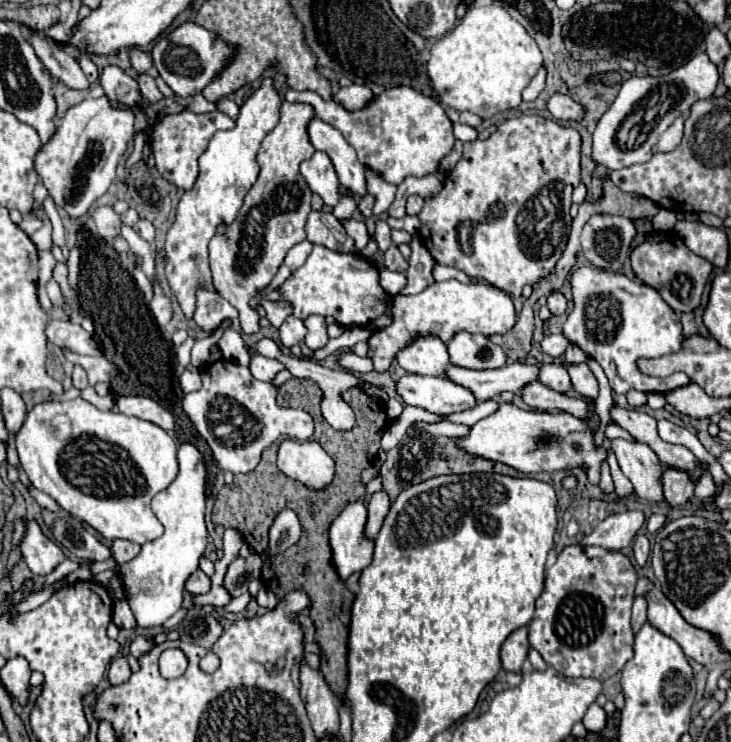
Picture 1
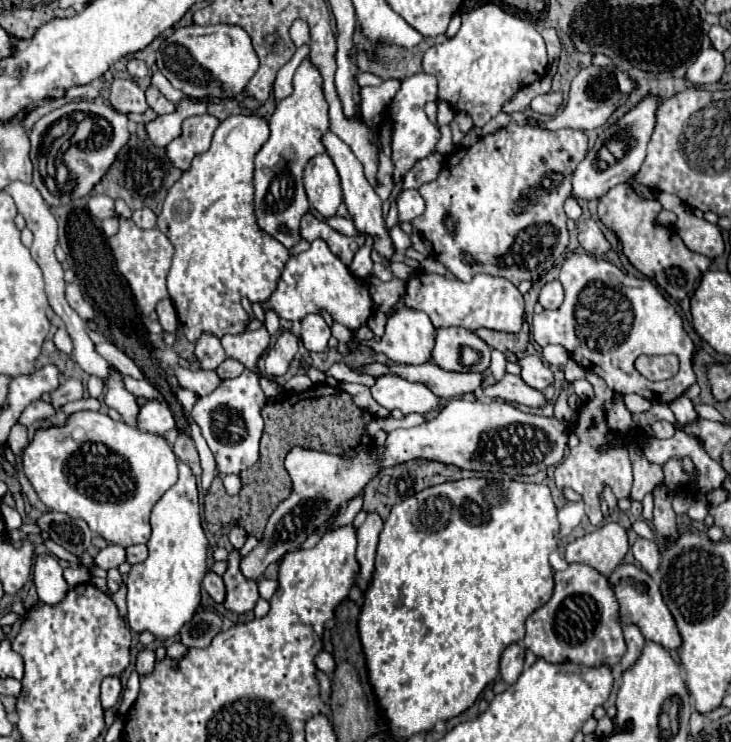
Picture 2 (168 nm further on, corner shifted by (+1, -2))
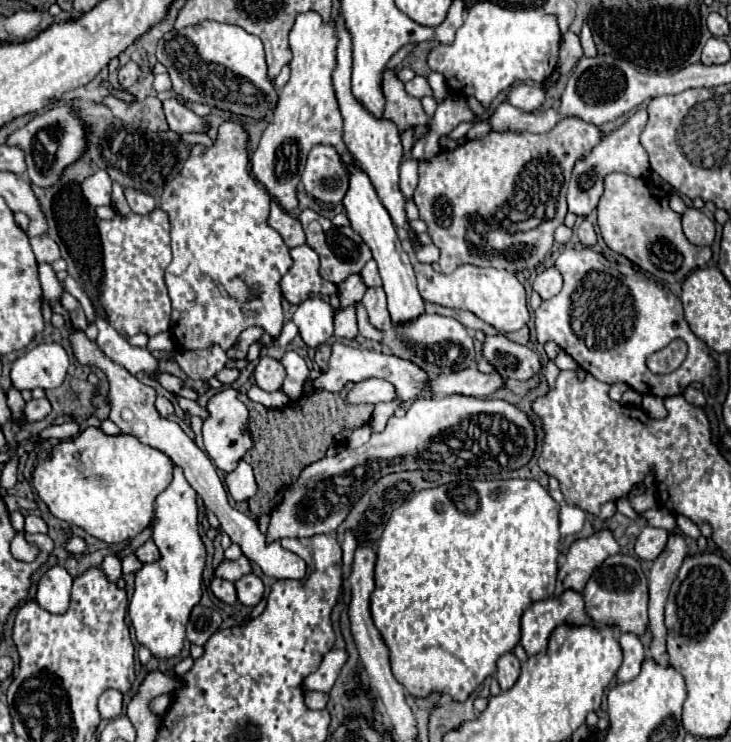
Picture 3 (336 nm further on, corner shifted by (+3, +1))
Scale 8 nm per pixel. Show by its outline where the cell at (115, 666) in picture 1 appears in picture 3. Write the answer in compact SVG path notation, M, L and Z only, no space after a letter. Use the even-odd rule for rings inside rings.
M105 690L99 698L99 712L103 720L113 720L121 714L123 694L119 690Z

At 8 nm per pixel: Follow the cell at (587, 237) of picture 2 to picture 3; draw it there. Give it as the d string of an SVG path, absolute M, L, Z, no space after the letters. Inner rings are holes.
M583 220L583 222L577 226L577 236L579 236L581 244L583 244L583 246L587 246L587 248L595 246L595 242L597 242L595 230L593 230L593 226L591 226L591 222L589 222L589 220Z

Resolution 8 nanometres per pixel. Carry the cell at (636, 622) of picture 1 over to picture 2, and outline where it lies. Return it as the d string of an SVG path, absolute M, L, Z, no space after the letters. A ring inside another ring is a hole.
M635 625L625 627L623 629L623 637L625 637L625 643L627 643L627 653L621 659L621 667L623 667L623 671L627 671L641 657L641 651L643 651L643 645L645 645L645 637L641 635L641 631Z

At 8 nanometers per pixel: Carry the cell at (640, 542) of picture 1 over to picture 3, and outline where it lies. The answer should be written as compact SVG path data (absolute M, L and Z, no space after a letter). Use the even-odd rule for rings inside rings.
M645 526L635 540L635 554L641 560L655 560L667 544L667 532L663 528Z

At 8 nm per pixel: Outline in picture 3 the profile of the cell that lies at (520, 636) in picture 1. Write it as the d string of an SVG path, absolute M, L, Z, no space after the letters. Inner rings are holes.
M507 652L497 660L497 680L499 680L501 690L509 690L517 682L519 670L521 670L521 666L513 652Z

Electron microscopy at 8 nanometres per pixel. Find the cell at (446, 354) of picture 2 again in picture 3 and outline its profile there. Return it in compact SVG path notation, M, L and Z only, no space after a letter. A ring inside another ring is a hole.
M381 286L367 288L361 304L367 308L371 324L375 324L375 328L383 330L385 336L383 336L381 344L387 350L391 350L395 356L419 364L427 374L433 374L433 376L449 374L449 372L457 372L457 370L469 368L475 362L473 338L469 336L467 328L459 320L445 318L445 316L423 314L423 316L419 316L419 320L413 320L411 324L395 326L395 324L391 324L389 312L387 312L387 304L385 304L385 292L383 292Z

